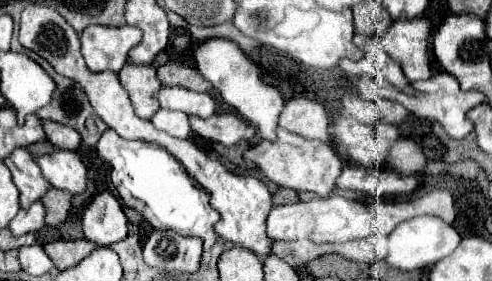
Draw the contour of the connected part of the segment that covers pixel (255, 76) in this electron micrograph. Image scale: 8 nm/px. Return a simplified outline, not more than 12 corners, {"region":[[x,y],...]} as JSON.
{"region":[[224,38],[196,44],[200,74],[272,140],[284,98]]}

